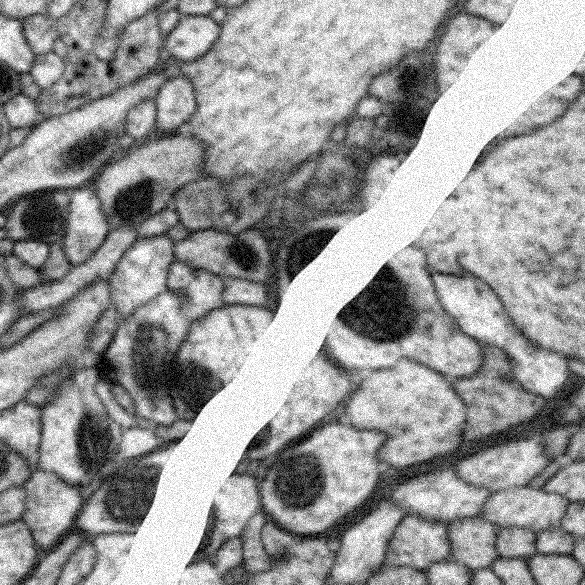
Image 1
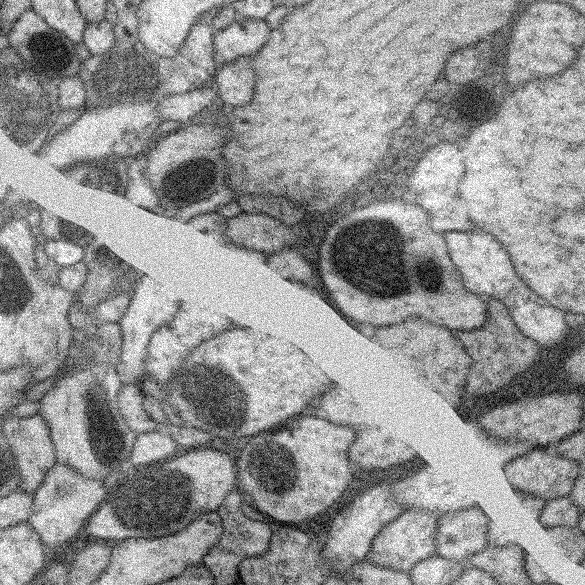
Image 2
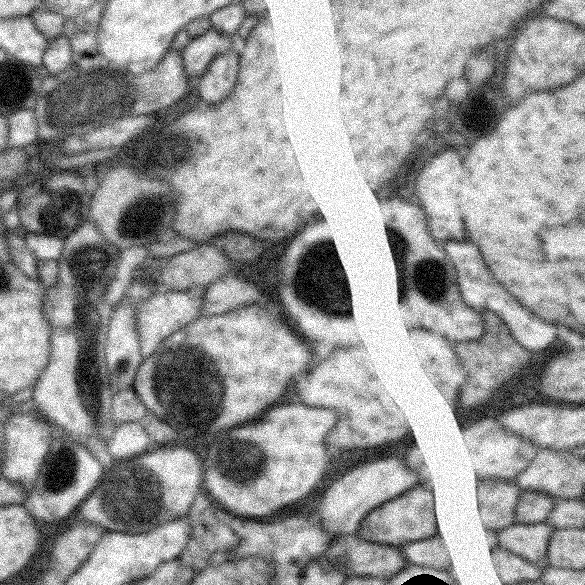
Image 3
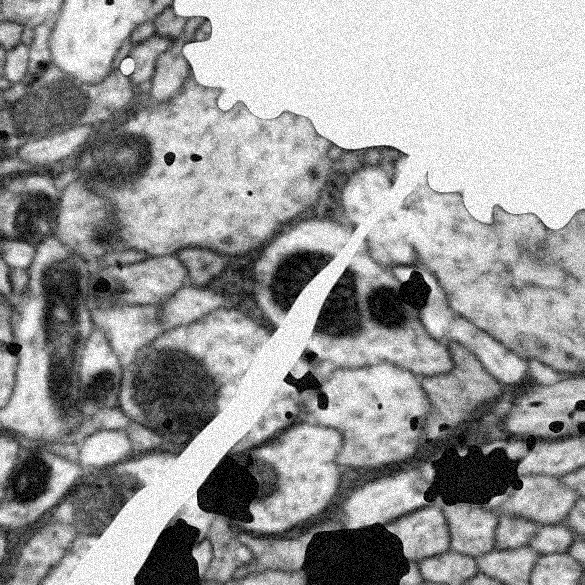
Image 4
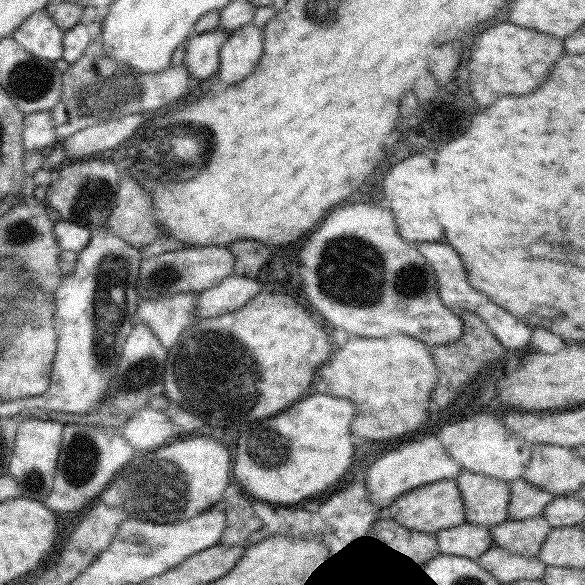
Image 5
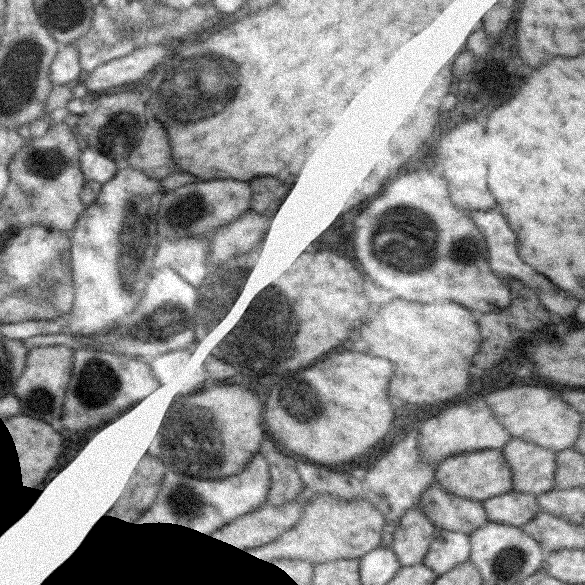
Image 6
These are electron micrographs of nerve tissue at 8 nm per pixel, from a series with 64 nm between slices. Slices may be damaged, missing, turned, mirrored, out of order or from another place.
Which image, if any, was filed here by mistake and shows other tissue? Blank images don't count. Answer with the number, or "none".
none

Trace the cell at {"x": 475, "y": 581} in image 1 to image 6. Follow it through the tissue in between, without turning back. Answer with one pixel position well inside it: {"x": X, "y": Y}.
{"x": 552, "y": 535}

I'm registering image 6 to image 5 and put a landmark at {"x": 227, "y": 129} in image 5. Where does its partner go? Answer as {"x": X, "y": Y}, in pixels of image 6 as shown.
{"x": 252, "y": 61}

